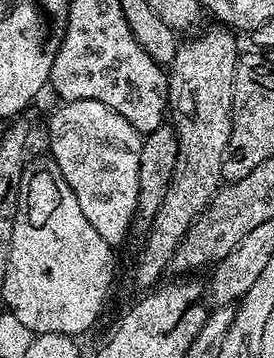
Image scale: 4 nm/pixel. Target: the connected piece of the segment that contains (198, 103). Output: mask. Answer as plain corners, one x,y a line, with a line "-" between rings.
216,28
185,39
190,41
182,40
173,61
167,65
168,112
171,124
177,130
179,159
175,159
175,171
167,195
163,195
163,204
159,211
155,211
155,219
148,229
144,230
145,242
133,265
133,281
141,291
152,290
166,276
165,268
168,270
172,266
179,243
223,184
221,172
233,126
233,84
237,78
239,48
233,38
236,37
234,30

